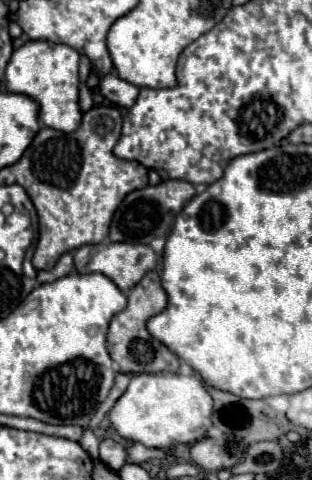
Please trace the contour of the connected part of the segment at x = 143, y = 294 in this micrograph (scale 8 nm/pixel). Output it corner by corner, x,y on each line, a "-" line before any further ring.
154,270
146,272
142,280
132,288
128,306
112,318
110,328
108,328
108,354
120,366
122,372
130,372
130,374
168,372
172,374
178,370
178,358
160,340
150,336
150,332
146,330
146,322
152,316
160,314
166,308
166,304
168,304
168,296
160,284
160,276

